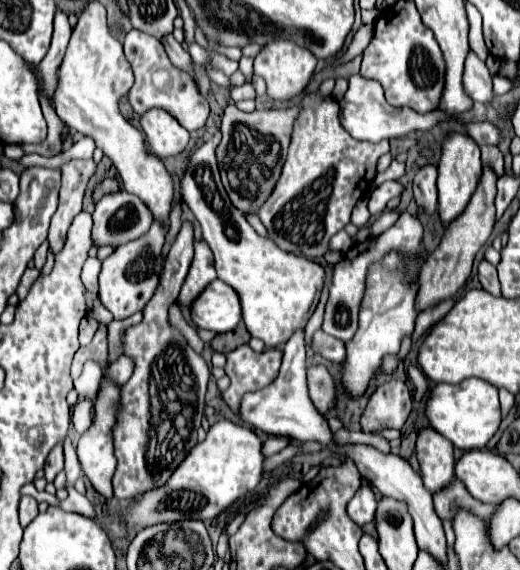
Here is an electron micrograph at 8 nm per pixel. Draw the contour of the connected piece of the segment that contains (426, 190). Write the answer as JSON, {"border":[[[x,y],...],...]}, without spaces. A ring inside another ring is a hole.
{"border":[[[432,164],[422,166],[414,176],[414,200],[418,202],[418,206],[426,208],[426,214],[432,214],[436,210],[436,202],[438,202],[436,176],[438,172],[436,166]]]}

